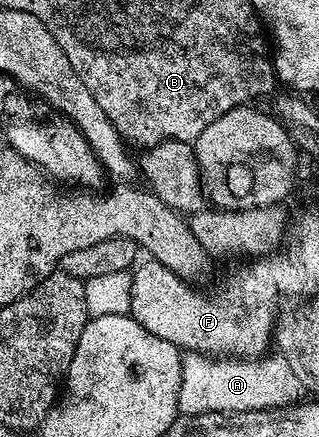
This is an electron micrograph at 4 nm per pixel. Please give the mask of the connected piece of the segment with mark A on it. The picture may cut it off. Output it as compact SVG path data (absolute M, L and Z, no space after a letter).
M185 352L181 361L178 411L183 415L206 412L254 412L290 406L294 402L299 402L303 393L299 377L293 372L288 359L281 353L270 353L261 359L242 360Z

